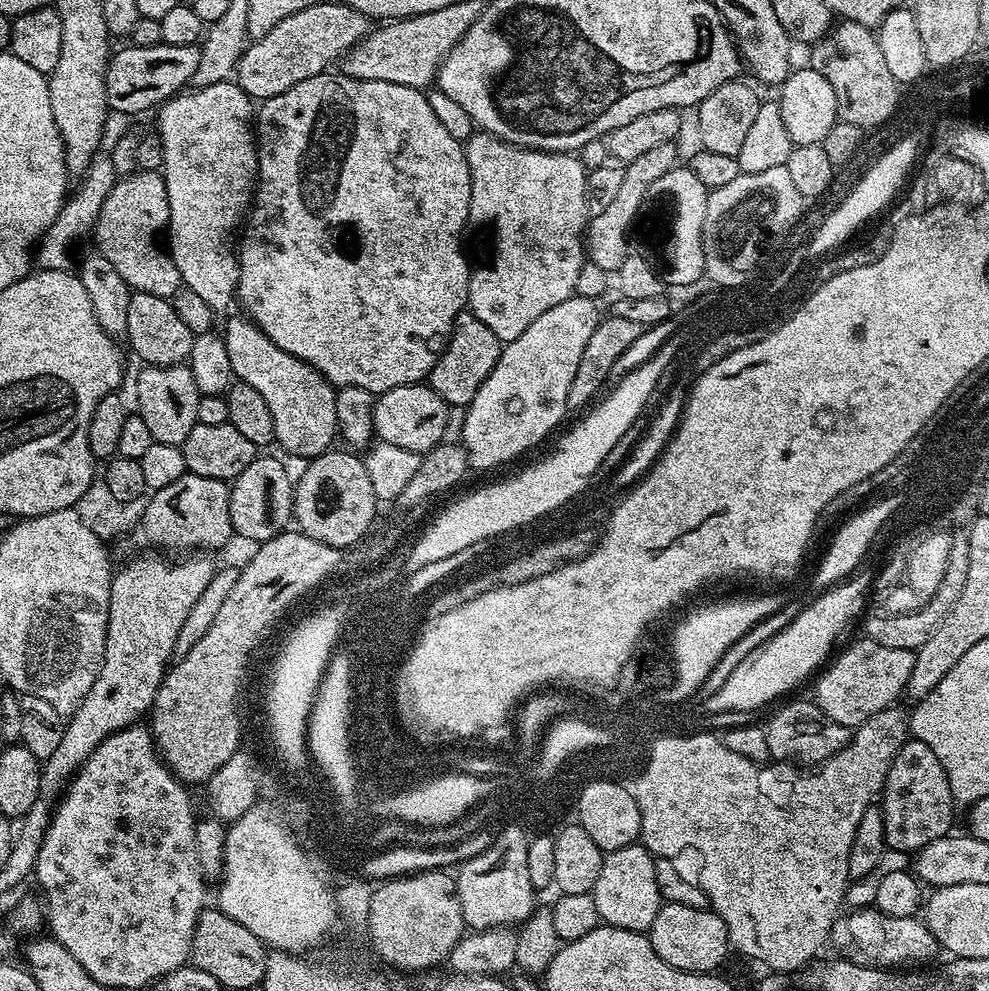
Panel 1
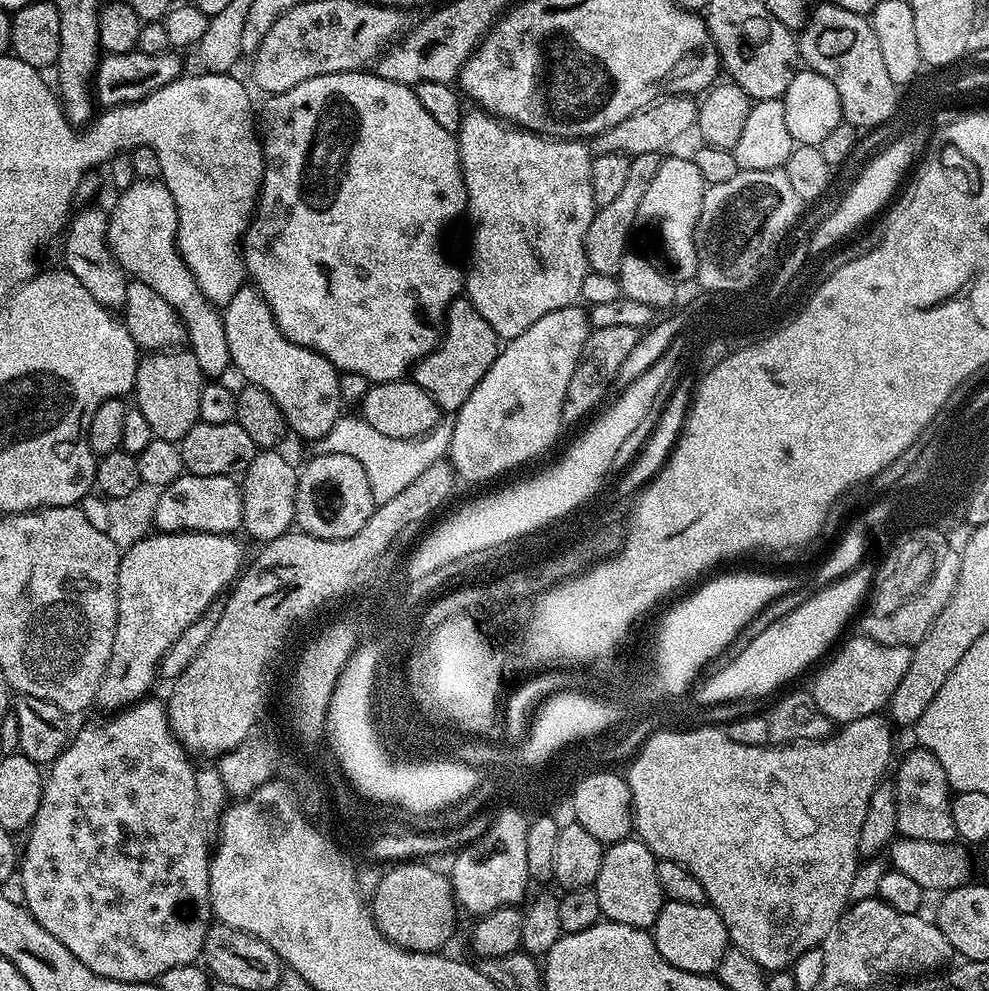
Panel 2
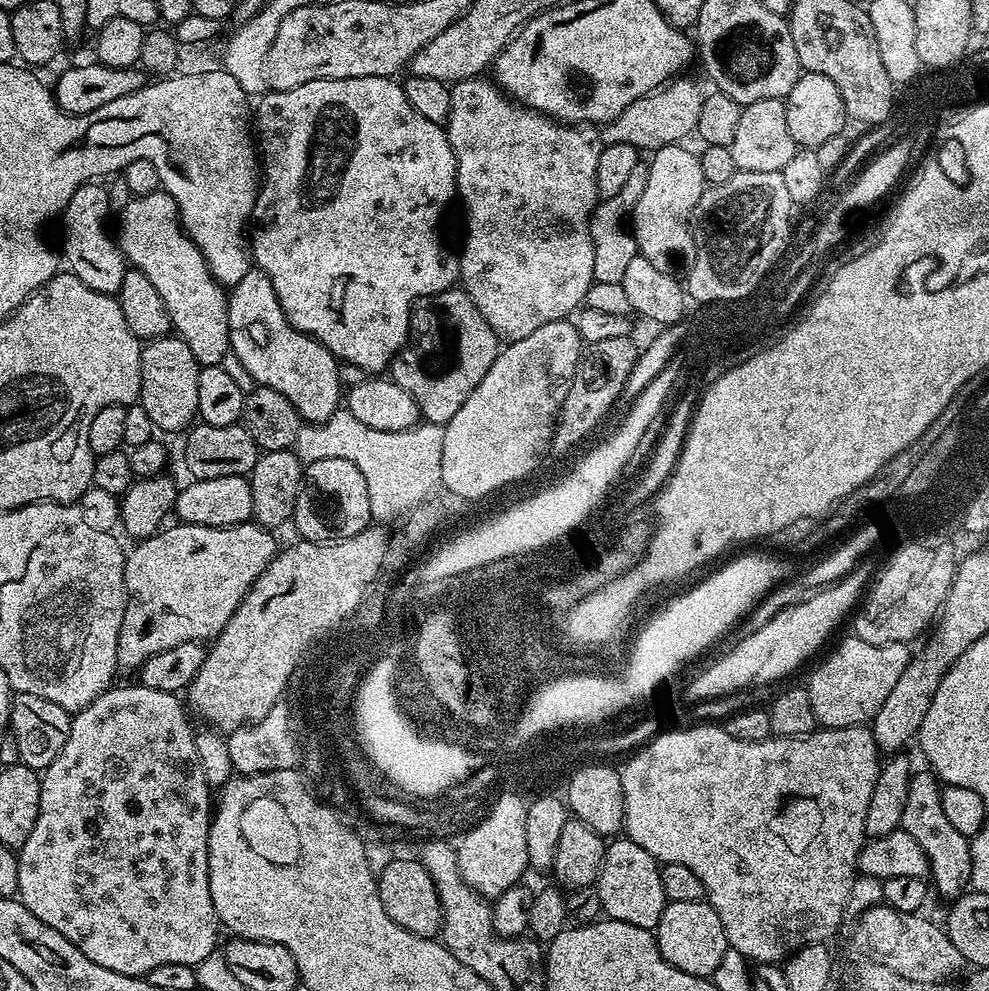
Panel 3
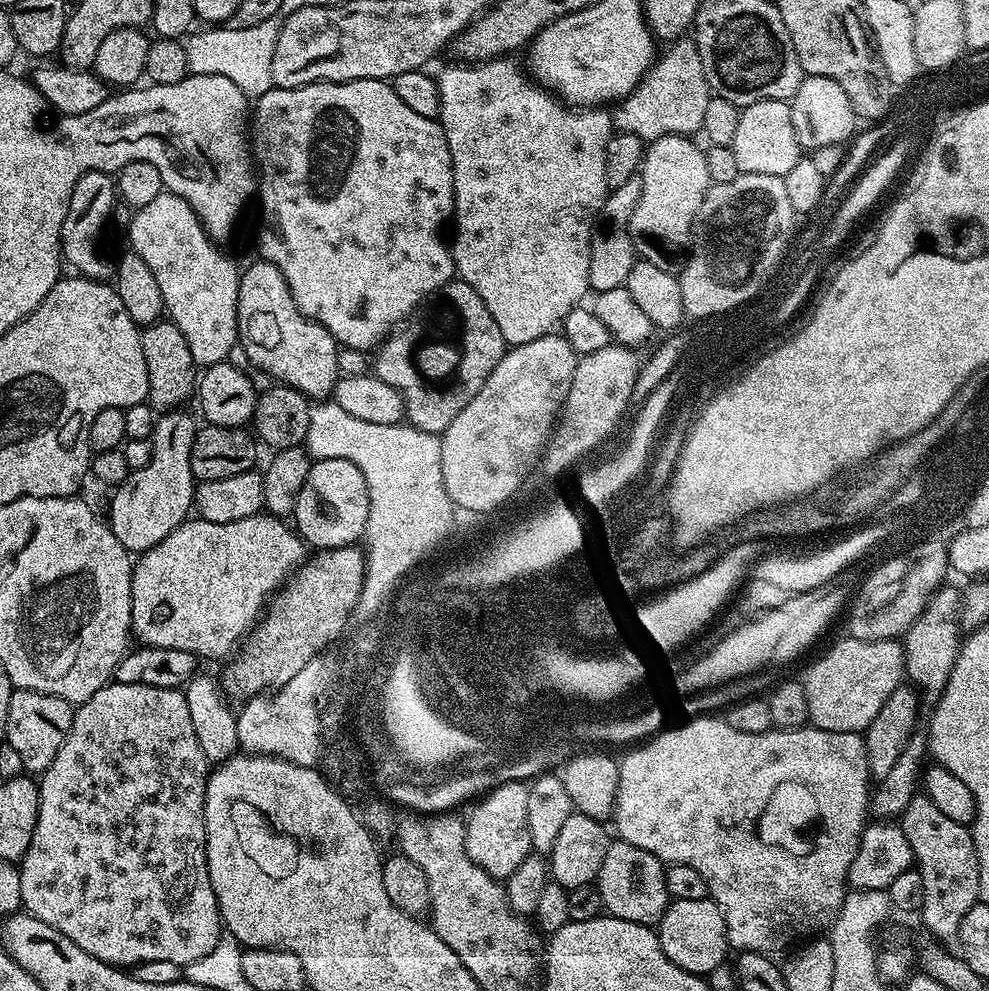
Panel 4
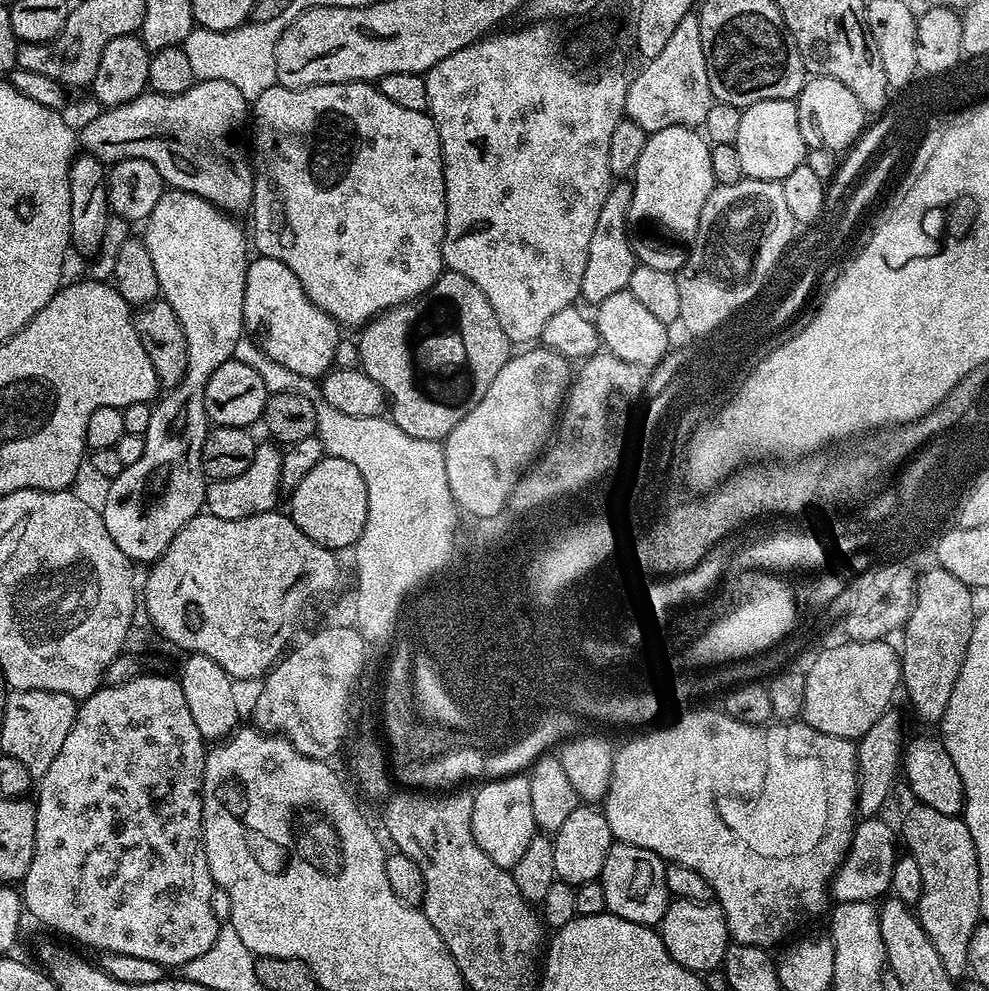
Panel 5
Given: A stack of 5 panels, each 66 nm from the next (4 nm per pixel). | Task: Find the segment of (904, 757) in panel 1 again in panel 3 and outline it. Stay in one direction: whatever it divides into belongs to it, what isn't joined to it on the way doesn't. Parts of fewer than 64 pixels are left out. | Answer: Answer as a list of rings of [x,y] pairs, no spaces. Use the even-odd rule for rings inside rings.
[[[917,771],[909,782],[909,794],[906,797],[905,808],[902,810],[900,827],[928,855],[931,875],[952,884],[955,880],[967,881],[972,875],[972,850],[969,837],[958,834],[954,825],[942,811],[940,790],[941,781],[931,771]]]

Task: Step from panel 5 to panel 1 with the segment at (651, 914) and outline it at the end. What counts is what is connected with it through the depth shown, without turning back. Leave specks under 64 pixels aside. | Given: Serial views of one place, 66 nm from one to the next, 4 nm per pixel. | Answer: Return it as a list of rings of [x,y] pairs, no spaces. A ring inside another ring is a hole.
[[[643,843],[622,846],[622,850],[614,850],[605,855],[602,870],[598,870],[598,882],[594,882],[590,895],[594,898],[594,906],[598,906],[601,921],[609,928],[621,928],[631,932],[647,933],[652,927],[654,918],[658,918],[658,910],[662,903],[658,890],[658,878],[654,874],[656,860]]]

